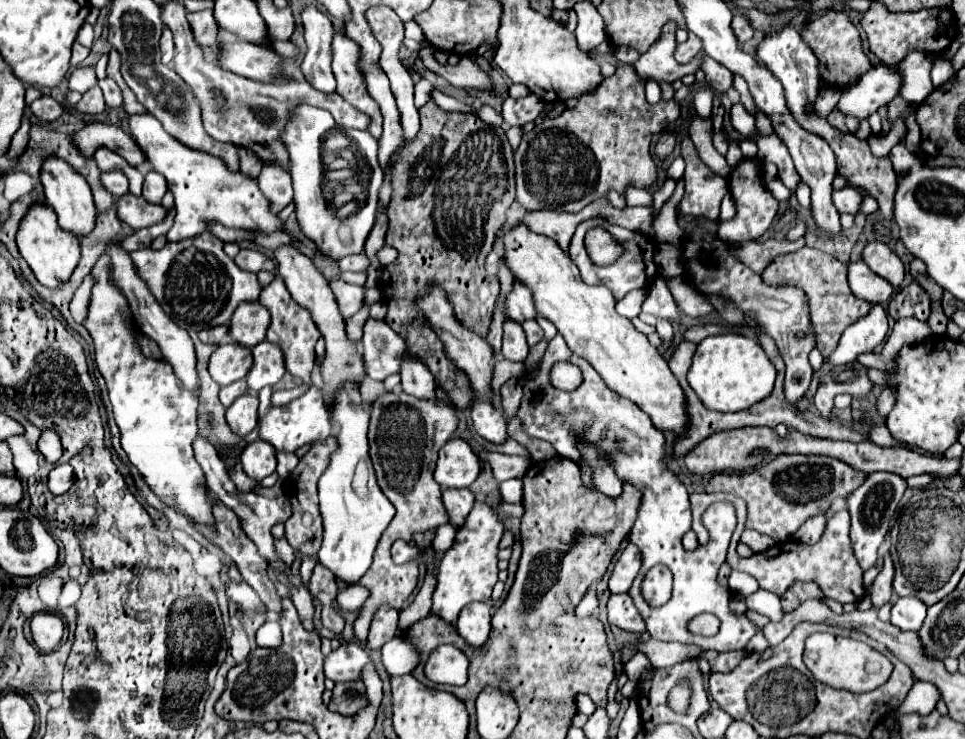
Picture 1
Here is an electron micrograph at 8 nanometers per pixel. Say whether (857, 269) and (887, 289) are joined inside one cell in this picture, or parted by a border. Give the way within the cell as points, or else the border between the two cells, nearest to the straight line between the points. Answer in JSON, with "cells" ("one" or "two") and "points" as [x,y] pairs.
{"cells":"one","points":[[857,280]]}

